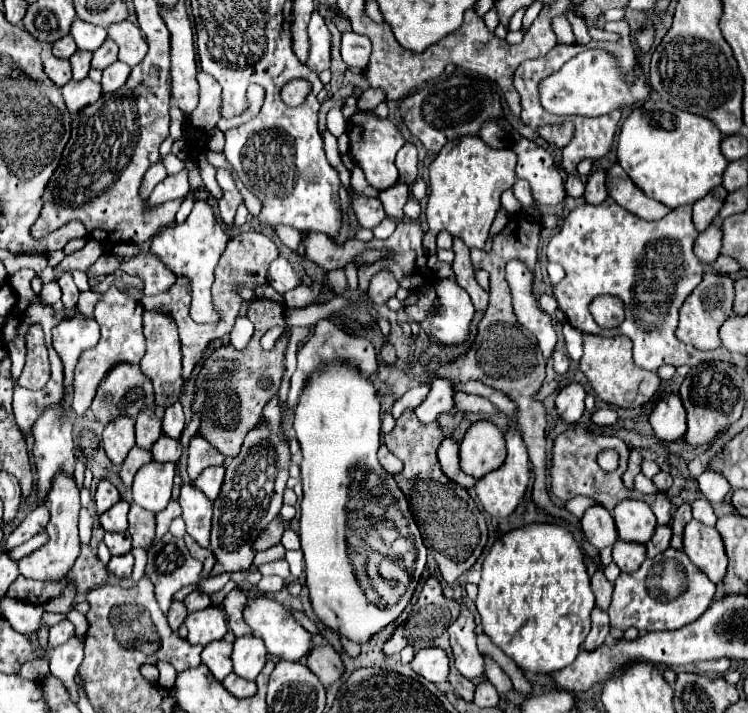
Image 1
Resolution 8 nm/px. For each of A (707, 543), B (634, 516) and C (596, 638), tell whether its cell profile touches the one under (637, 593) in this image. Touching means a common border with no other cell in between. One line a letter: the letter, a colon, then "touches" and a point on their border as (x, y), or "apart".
A: touches (698, 567)
B: apart
C: touches (608, 616)

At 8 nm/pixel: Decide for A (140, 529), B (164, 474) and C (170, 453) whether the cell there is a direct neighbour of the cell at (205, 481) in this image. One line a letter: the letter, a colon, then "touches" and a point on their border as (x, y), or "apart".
A: apart
B: apart
C: apart

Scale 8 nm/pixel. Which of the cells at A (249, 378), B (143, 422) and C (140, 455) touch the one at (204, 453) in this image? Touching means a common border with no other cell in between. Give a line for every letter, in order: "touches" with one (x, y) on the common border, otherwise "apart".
A: touches (212, 445)
B: apart
C: apart

